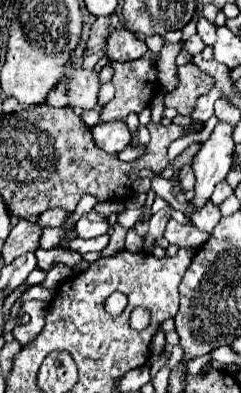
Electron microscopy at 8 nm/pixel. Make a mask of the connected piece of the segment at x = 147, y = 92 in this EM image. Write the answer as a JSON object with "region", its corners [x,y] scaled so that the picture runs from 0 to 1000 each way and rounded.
{"region":[[[627,135],[527,160],[444,160],[477,181],[461,201],[477,247],[427,272],[419,308],[519,308],[535,288],[585,288],[618,267],[651,206],[651,176],[635,160],[643,150]]]}

